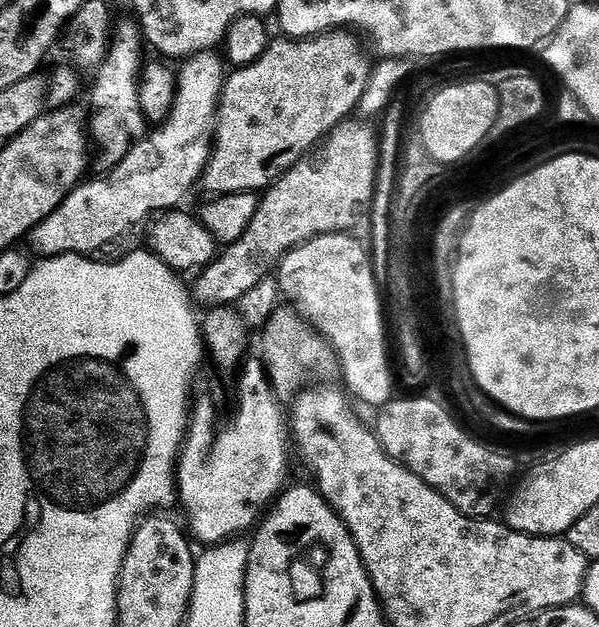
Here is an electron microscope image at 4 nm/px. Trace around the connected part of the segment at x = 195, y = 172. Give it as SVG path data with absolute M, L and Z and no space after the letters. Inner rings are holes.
M202 52L199 56L189 57L177 69L178 93L174 96L174 108L170 111L168 119L159 123L155 127L158 128L155 132L153 129L143 136L116 167L99 175L97 177L99 180L87 179L77 188L72 189L64 198L64 202L60 202L56 211L38 225L37 235L42 235L46 240L54 240L53 255L98 254L94 252L108 247L113 240L120 239L129 228L142 223L145 225L155 214L165 214L181 205L178 203L193 190L194 184L196 188L201 181L202 174L206 171L206 164L210 160L210 150L214 146L214 130L218 119L218 99L222 96L224 83L222 64L224 65L223 57L214 52Z

